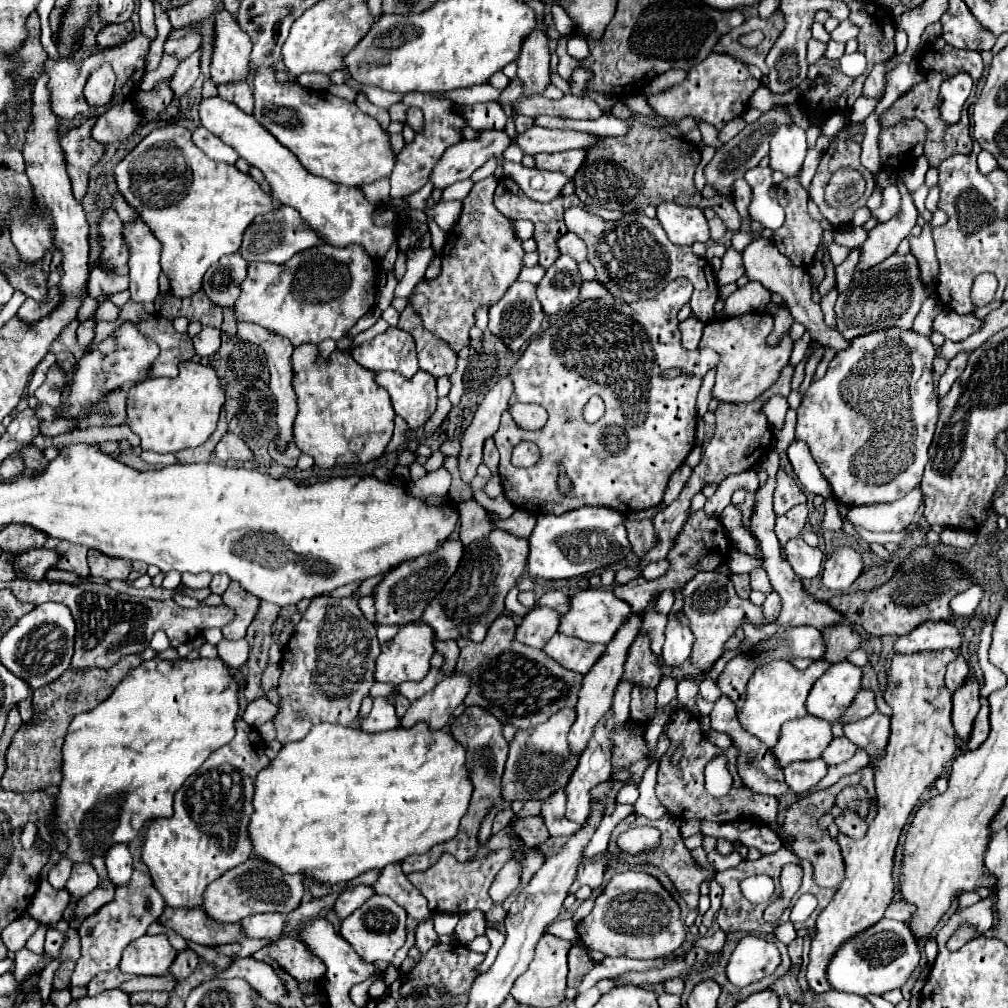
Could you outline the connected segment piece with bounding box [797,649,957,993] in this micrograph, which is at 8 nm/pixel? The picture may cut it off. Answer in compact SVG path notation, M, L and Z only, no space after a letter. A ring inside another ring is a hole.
M949 649L945 651L921 651L921 653L895 653L891 659L889 683L885 689L885 701L893 709L891 735L881 759L871 761L877 769L875 791L879 791L879 811L869 825L869 833L861 839L843 837L847 843L841 843L841 833L833 822L828 831L841 845L841 853L847 865L847 875L841 887L837 889L833 901L817 917L817 937L813 943L806 935L803 940L803 962L798 975L798 983L803 992L809 987L815 993L827 993L833 989L825 981L825 965L833 959L837 949L869 929L883 919L887 907L893 903L897 883L893 881L893 863L895 849L903 825L907 823L917 799L941 773L949 759L955 757L953 743L953 725L951 725L951 693L945 687L943 675L949 661L957 655ZM811 947L811 953L810 952ZM809 963L809 967L808 966ZM807 971L807 980L806 980Z

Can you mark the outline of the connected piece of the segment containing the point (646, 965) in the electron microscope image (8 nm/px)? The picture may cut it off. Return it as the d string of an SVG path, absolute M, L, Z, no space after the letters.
M605 957L603 961L596 963L589 973L582 977L578 986L581 994L586 988L593 987L597 980L616 978L617 975L625 975L631 971L644 972L654 969L662 969L667 959L658 958L655 960L635 960L628 957Z

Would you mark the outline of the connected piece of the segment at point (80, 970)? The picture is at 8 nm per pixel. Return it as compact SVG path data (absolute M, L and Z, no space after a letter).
M133 871L133 877L127 885L117 887L115 899L109 901L109 905L103 905L97 909L97 913L91 913L79 927L79 939L81 939L81 957L75 965L75 971L71 975L73 987L85 987L97 973L111 971L119 965L123 949L135 941L137 937L145 935L151 921L159 919L159 915L165 909L163 897L153 887L153 881L147 873Z

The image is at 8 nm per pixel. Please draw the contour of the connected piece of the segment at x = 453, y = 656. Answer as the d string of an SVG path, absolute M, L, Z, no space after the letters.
M435 641L435 649L445 655L445 667L441 669L445 675L453 673L457 657L459 657L459 647L455 641Z

